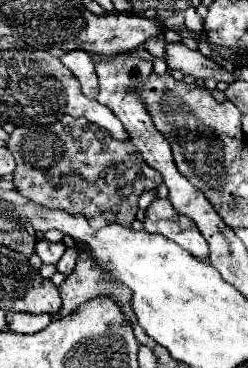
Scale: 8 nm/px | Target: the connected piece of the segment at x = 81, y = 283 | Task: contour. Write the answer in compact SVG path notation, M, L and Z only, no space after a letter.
M80 250L76 268L60 286L62 308L58 310L58 316L72 314L82 302L88 302L88 298L108 296L130 318L130 324L134 324L134 312L130 310L130 294L126 294L122 286L110 286L110 282L102 282L102 278L98 278L98 270L94 270L92 264L94 262L90 262L90 256Z

